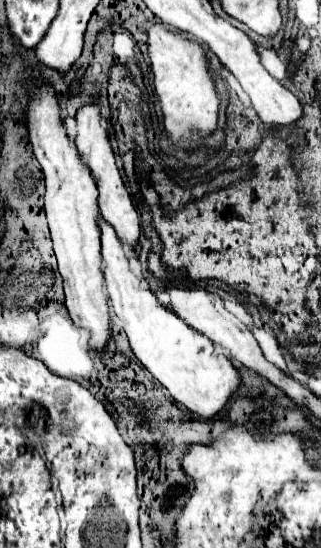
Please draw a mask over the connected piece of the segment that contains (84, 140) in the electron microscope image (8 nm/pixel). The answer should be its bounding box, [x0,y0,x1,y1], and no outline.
[76,103,140,259]

